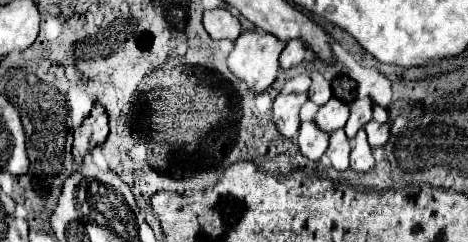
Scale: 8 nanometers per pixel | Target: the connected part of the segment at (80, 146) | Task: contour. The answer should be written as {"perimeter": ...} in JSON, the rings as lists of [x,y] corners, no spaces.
{"perimeter":[[[95,104],[91,114],[83,120],[81,128],[75,130],[73,142],[73,158],[77,164],[83,164],[83,156],[91,152],[95,146],[101,146],[109,134],[107,114],[101,104]]]}

